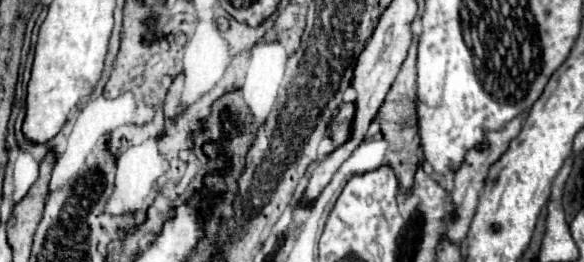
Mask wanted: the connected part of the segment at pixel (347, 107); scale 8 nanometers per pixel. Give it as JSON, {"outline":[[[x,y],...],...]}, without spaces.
{"outline":[[[341,104],[331,120],[331,140],[335,146],[341,146],[341,142],[349,138],[349,122],[353,122],[353,104]]]}

